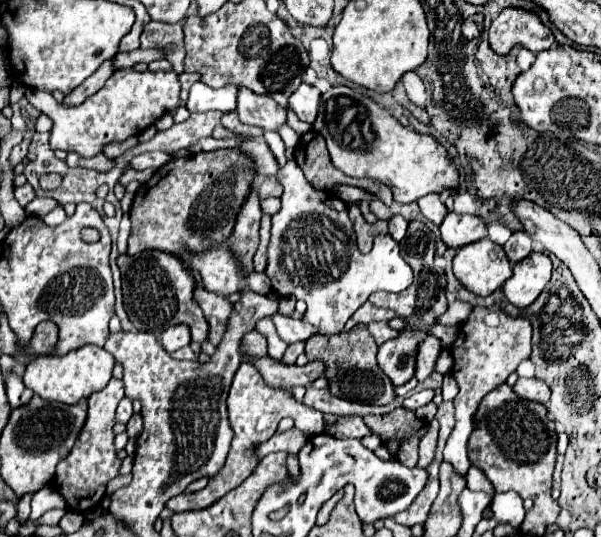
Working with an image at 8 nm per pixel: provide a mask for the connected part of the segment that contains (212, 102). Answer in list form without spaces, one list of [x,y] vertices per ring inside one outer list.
[[[194,82],[190,88],[190,96],[186,102],[186,108],[190,112],[208,112],[208,110],[220,110],[220,112],[232,112],[236,110],[240,86],[226,84],[222,88],[204,86],[204,82]]]

